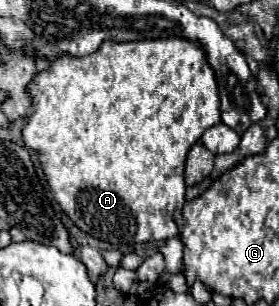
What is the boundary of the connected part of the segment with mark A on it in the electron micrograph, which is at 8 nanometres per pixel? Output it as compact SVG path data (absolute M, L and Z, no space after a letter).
M151 39L151 41L131 41L131 43L115 43L115 41L103 41L101 47L85 57L59 57L51 63L47 71L41 71L35 75L35 79L27 85L27 93L31 97L33 115L29 115L27 123L23 125L23 143L25 147L33 149L37 153L37 161L45 173L45 179L49 183L49 189L59 203L59 207L69 215L69 219L85 233L107 241L107 243L129 243L129 227L133 225L133 241L145 243L145 241L161 241L165 237L179 237L179 225L175 223L173 215L179 211L185 203L185 157L193 143L197 143L209 127L215 123L221 123L219 115L219 95L217 95L217 83L215 73L211 71L203 49L197 43L191 43L187 39Z

